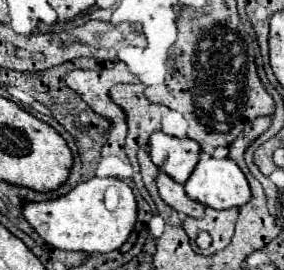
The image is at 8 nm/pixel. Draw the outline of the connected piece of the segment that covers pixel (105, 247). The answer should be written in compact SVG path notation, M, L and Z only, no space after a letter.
M93 177L57 199L23 201L23 217L39 237L57 249L109 253L127 241L137 219L137 203L131 187L121 179Z

